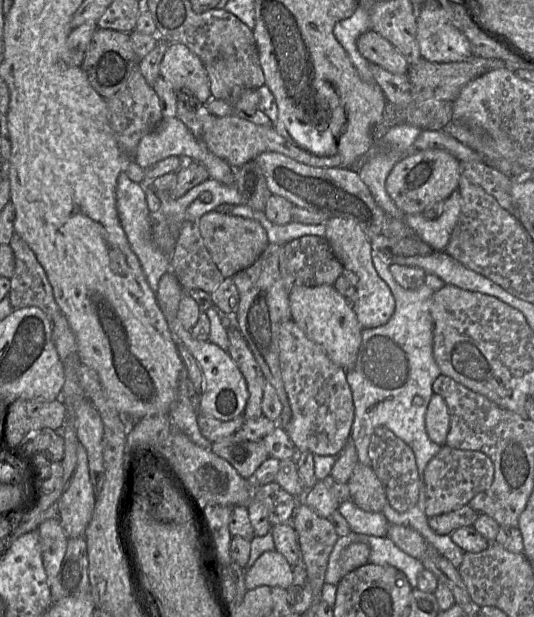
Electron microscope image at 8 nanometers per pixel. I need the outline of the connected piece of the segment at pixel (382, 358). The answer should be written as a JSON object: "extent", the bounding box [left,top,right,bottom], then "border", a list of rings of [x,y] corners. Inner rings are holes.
{"extent":[346,253,465,569],"border":[[[374,253],[373,257],[374,267],[379,276],[389,286],[396,302],[395,312],[391,319],[380,327],[364,328],[362,330],[362,341],[358,351],[355,365],[352,369],[346,372],[346,380],[351,388],[353,402],[354,402],[354,420],[351,426],[350,440],[353,441],[359,462],[371,465],[370,457],[368,456],[368,448],[371,441],[371,436],[374,430],[379,426],[385,426],[390,429],[396,436],[401,438],[413,450],[416,458],[418,475],[419,475],[419,498],[417,503],[411,509],[405,512],[398,512],[387,503],[382,511],[390,524],[404,525],[411,527],[421,533],[423,537],[431,543],[440,554],[447,557],[455,568],[458,569],[463,561],[465,551],[463,551],[457,544],[455,544],[450,535],[438,534],[433,531],[429,525],[429,517],[426,514],[426,484],[425,484],[425,469],[428,463],[440,452],[442,446],[433,442],[426,431],[426,412],[430,400],[434,394],[432,386],[437,377],[441,374],[441,370],[437,365],[433,356],[433,329],[434,322],[430,314],[431,299],[434,290],[423,284],[415,290],[407,290],[401,287],[392,276],[389,266],[390,263],[383,253]],[[415,396],[423,398],[423,404],[416,406],[413,403]]]}

